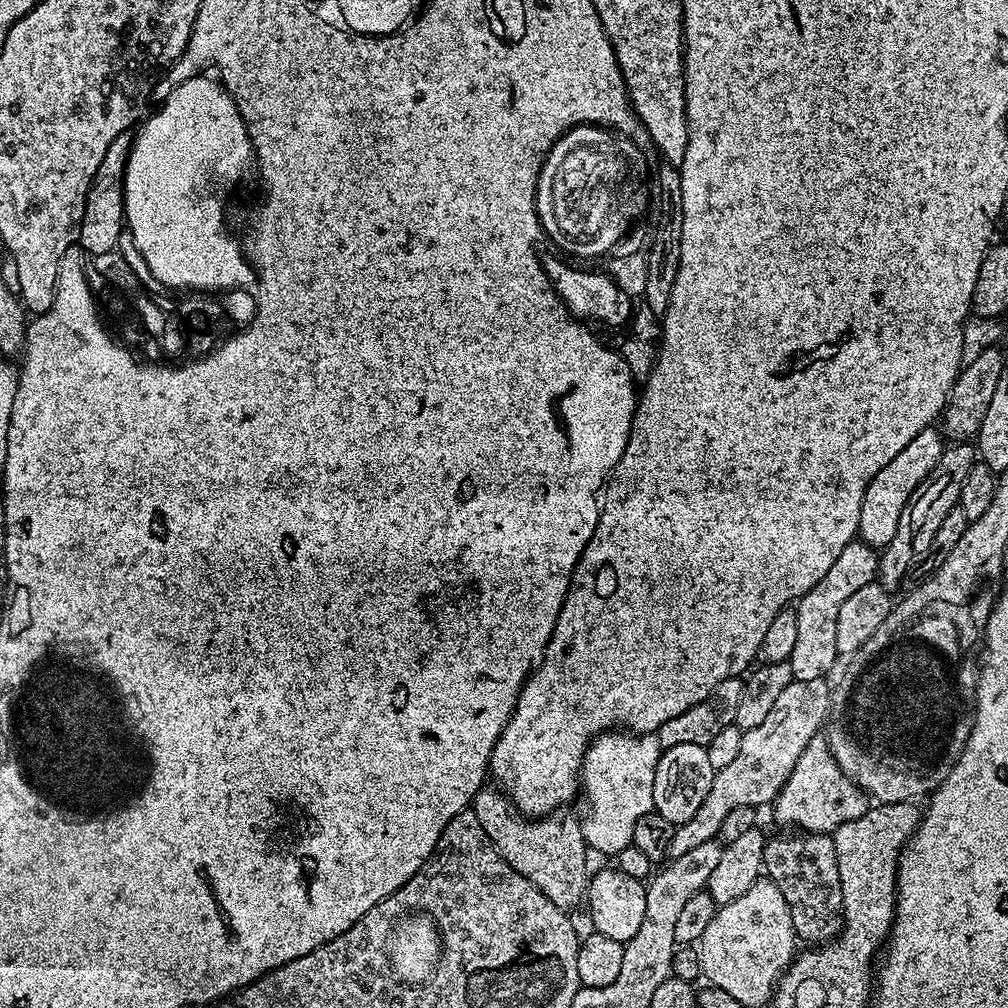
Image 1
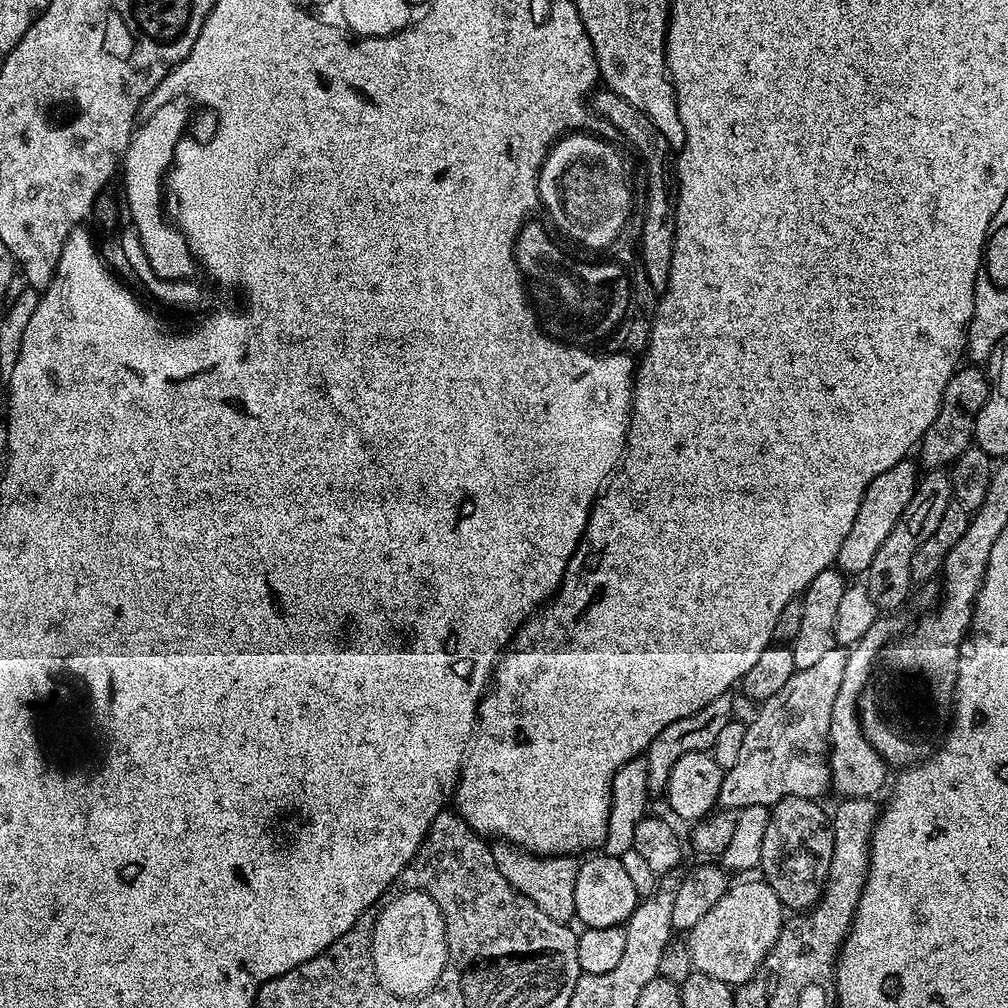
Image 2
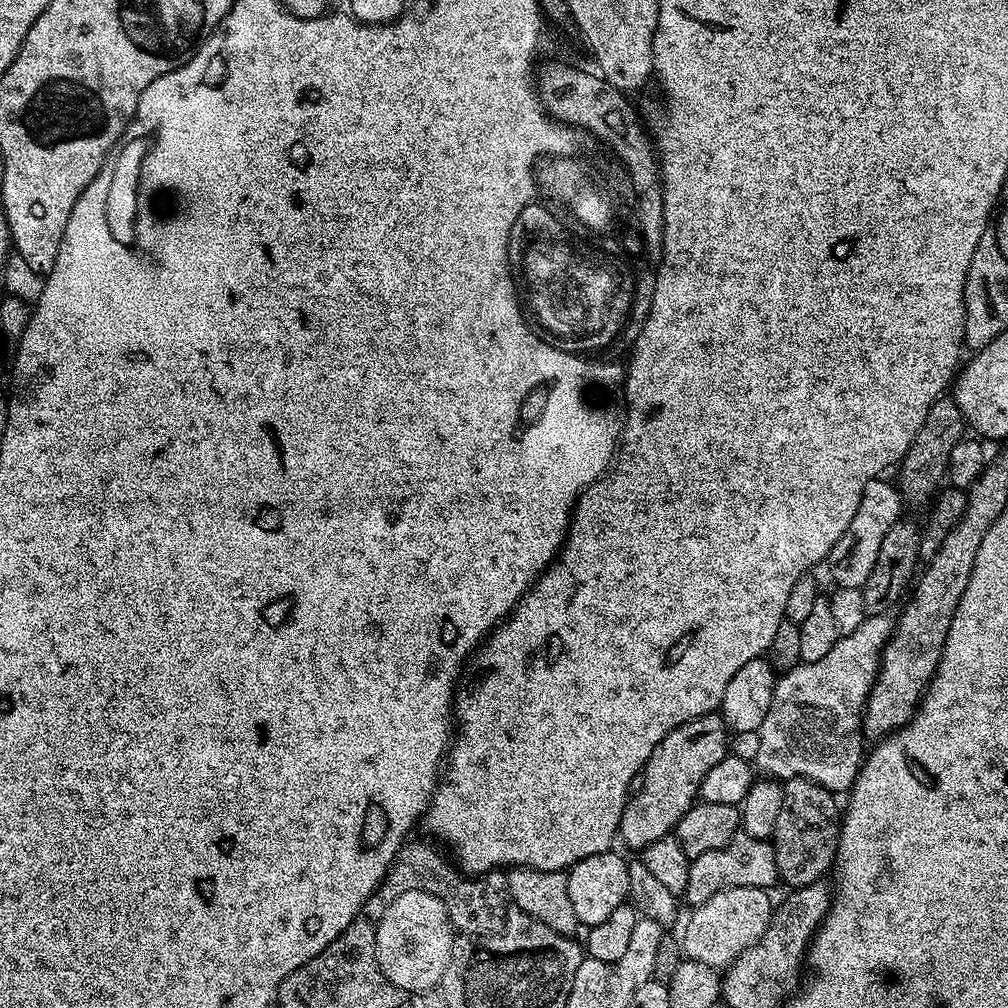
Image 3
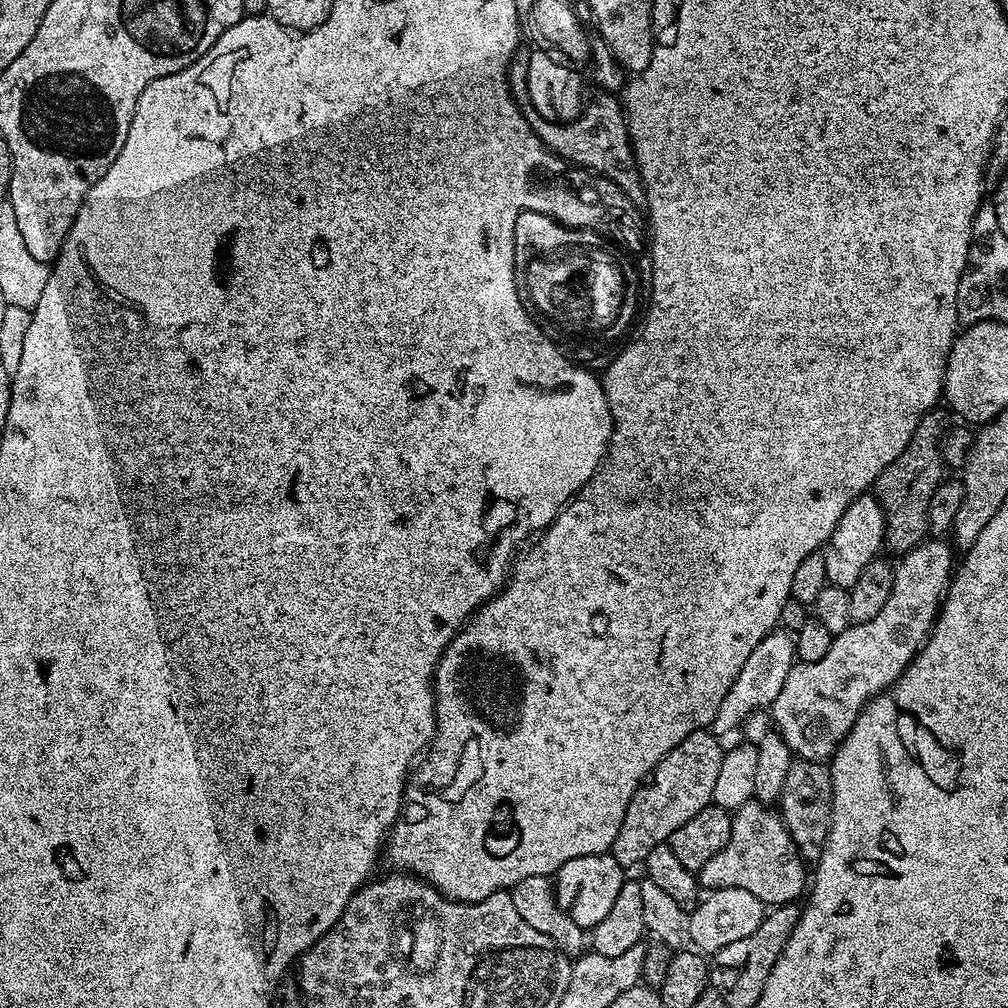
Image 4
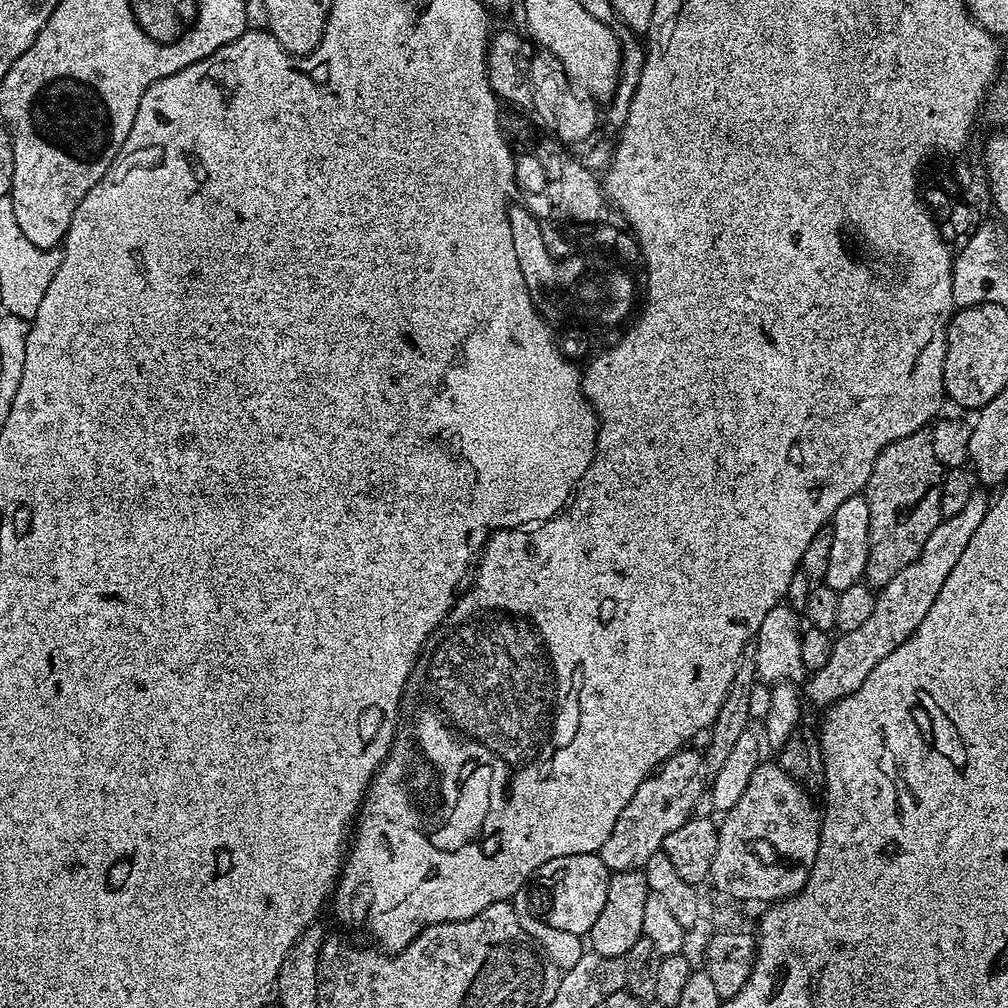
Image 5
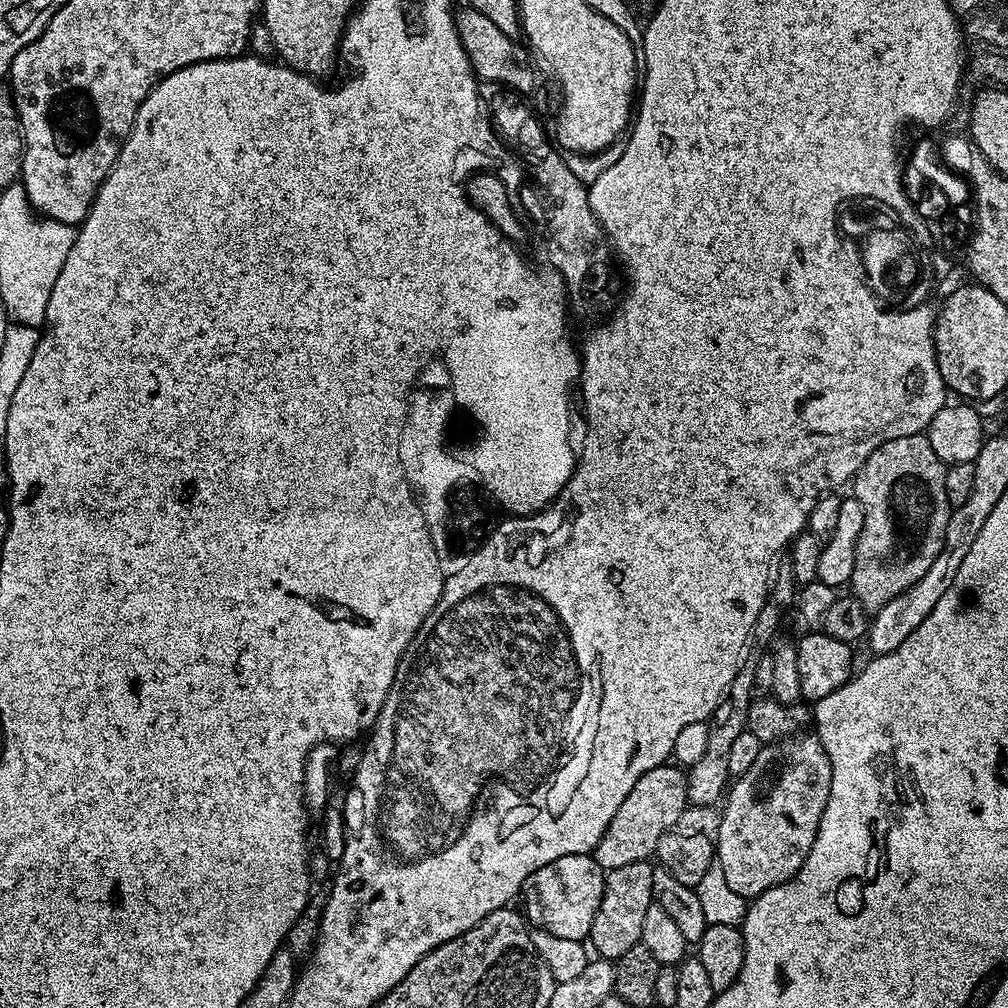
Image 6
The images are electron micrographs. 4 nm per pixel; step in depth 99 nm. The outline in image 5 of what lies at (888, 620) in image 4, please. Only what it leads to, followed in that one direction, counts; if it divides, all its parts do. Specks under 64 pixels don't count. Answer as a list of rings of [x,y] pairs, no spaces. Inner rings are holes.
[[[973,494],[970,502],[966,502],[960,513],[941,519],[934,534],[926,538],[926,546],[922,546],[922,554],[918,554],[918,558],[910,562],[906,570],[898,570],[898,574],[890,578],[885,588],[879,589],[874,614],[870,614],[870,619],[858,630],[843,633],[839,637],[840,640],[837,639],[833,643],[832,653],[826,666],[815,669],[809,675],[812,677],[809,678],[808,685],[803,685],[802,688],[807,703],[809,700],[812,704],[827,706],[856,692],[858,686],[866,682],[870,670],[874,670],[874,666],[878,666],[878,662],[882,662],[886,654],[898,650],[898,646],[902,646],[902,642],[906,642],[906,638],[910,638],[910,634],[918,630],[922,618],[926,618],[930,606],[934,606],[934,598],[938,598],[938,590],[942,590],[942,582],[950,578],[950,570],[954,570],[958,558],[962,558],[962,550],[966,550],[970,538],[974,538],[974,530],[982,526],[982,518],[986,518],[989,503],[989,497]]]

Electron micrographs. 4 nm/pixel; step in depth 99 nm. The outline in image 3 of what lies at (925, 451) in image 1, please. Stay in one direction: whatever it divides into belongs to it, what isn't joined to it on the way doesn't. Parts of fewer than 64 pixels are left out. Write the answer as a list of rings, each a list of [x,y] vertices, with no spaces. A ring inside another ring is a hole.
[[[877,478],[866,482],[866,490],[862,490],[862,502],[858,510],[854,510],[854,519],[850,526],[842,530],[842,538],[834,542],[826,561],[826,569],[832,575],[832,584],[842,588],[863,589],[866,578],[870,578],[870,570],[874,570],[874,561],[878,558],[878,550],[890,526],[902,519],[900,512],[902,497],[899,487],[888,478]]]

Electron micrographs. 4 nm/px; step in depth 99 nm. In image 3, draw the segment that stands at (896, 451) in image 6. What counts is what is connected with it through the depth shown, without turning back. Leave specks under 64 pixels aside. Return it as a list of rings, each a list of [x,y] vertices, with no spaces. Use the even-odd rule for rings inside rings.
[[[951,398],[935,400],[930,406],[930,414],[926,414],[926,422],[922,422],[922,430],[918,430],[910,450],[906,450],[904,459],[898,465],[900,471],[898,487],[901,497],[907,503],[909,500],[912,504],[927,505],[935,497],[948,474],[950,450],[954,450],[954,446],[958,446],[958,442],[965,439],[965,436],[964,415],[955,400]]]

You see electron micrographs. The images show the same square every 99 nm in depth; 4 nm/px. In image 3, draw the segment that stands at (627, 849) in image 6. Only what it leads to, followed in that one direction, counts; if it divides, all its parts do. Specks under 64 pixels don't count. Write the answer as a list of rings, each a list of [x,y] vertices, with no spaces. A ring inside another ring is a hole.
[[[719,711],[702,714],[702,718],[694,718],[670,730],[670,734],[666,734],[666,738],[654,746],[654,754],[650,754],[644,763],[638,787],[624,805],[618,833],[619,843],[642,850],[650,846],[650,842],[669,835],[682,814],[686,814],[686,810],[697,803],[702,778],[706,778],[706,774],[710,774],[710,770],[714,770],[714,766],[718,766],[718,762],[722,762],[722,758],[729,755],[729,752],[730,733]]]

